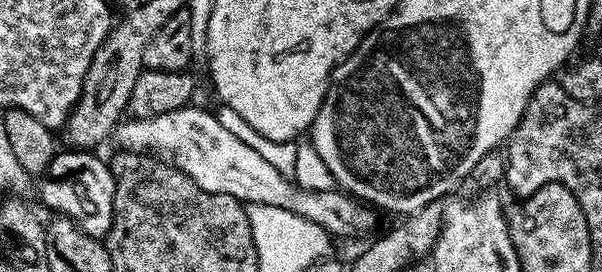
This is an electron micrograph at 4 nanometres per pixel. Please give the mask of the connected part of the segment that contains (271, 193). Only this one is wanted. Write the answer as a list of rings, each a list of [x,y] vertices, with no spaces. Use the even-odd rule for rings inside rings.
[[[189,107],[170,111],[166,115],[158,115],[150,119],[124,119],[116,126],[114,141],[117,141],[121,150],[130,152],[155,154],[156,157],[163,159],[173,167],[181,169],[202,188],[208,192],[224,192],[226,195],[232,195],[234,199],[247,203],[248,205],[269,205],[270,207],[282,207],[286,211],[294,211],[294,215],[302,215],[302,219],[310,219],[318,223],[318,227],[325,229],[333,238],[352,237],[359,229],[368,229],[372,225],[371,208],[365,207],[357,198],[330,187],[305,187],[297,183],[291,176],[277,171],[254,151],[254,147],[246,147],[238,135],[230,135],[226,127],[222,127],[219,116],[215,112],[207,113],[204,109]]]

